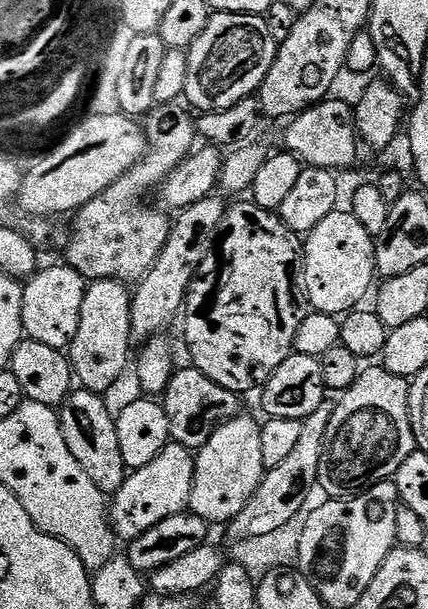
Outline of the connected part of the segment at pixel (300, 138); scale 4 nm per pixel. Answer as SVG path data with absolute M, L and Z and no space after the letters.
M333 98L317 102L315 106L309 106L301 114L289 119L285 149L295 154L306 166L343 172L357 164L360 139L358 126L354 122L354 106Z

